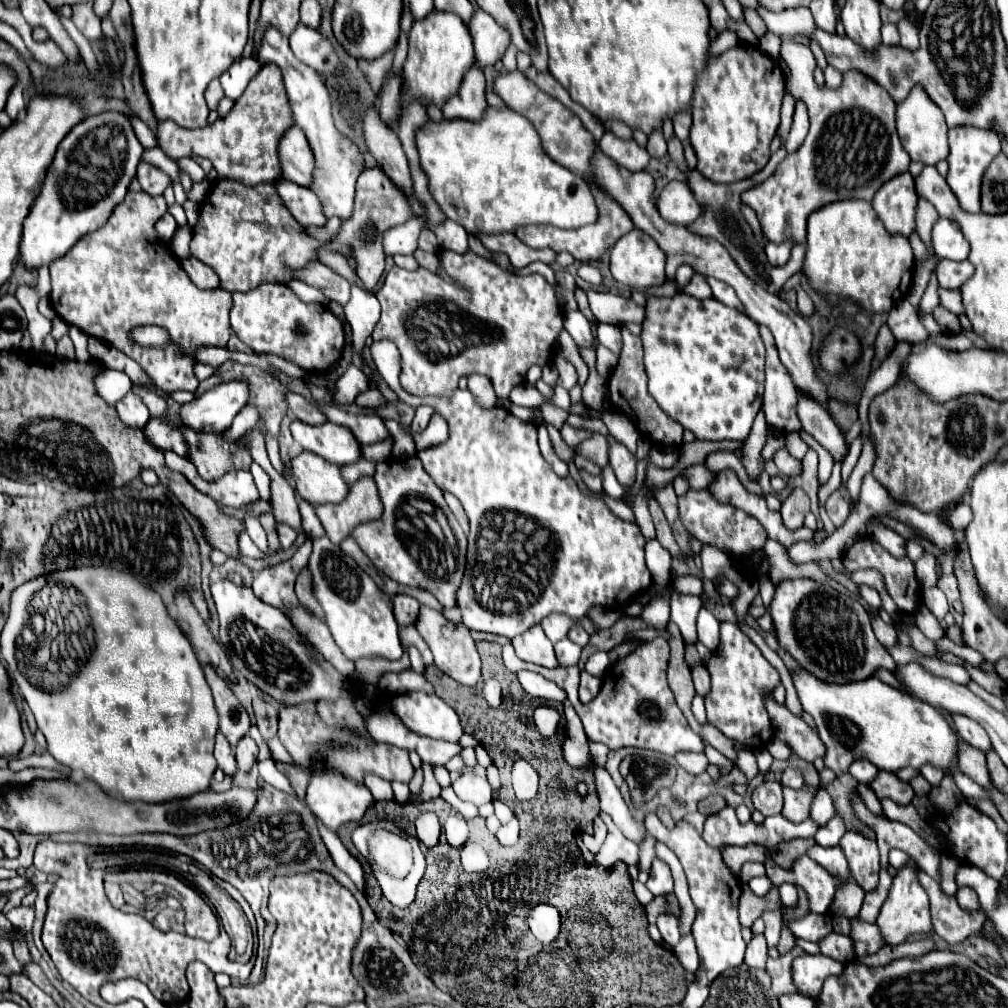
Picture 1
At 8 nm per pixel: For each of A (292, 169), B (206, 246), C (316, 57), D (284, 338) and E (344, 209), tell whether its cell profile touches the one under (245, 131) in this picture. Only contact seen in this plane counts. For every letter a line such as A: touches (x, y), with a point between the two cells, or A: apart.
A: touches (277, 150)
B: touches (244, 182)
C: apart
D: apart
E: touches (284, 87)

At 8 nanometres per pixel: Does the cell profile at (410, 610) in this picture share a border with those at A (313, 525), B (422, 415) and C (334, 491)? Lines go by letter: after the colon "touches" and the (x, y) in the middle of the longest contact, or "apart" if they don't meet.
A: apart
B: apart
C: apart

